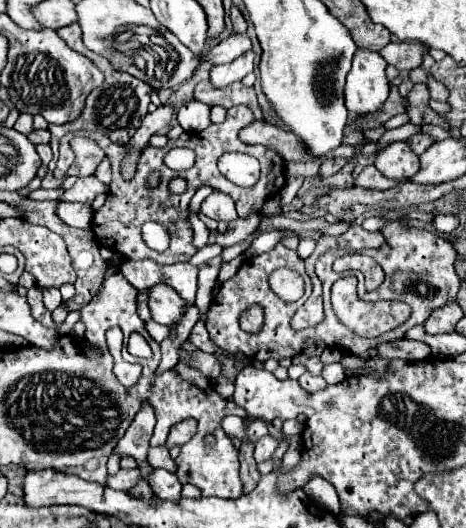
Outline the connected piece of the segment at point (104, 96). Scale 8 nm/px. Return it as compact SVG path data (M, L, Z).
M72 23L72 25L66 25L62 29L56 31L72 49L80 51L82 55L86 55L90 61L94 61L94 65L104 73L104 85L100 85L98 89L94 89L88 97L86 97L86 105L80 113L78 119L66 123L66 125L50 125L48 131L52 133L52 151L54 151L54 157L56 151L58 151L58 141L60 137L64 137L68 131L78 131L78 129L84 129L84 131L100 131L104 133L110 141L114 143L120 143L120 145L126 145L126 141L130 141L130 137L134 135L134 131L138 129L138 125L142 123L142 117L148 113L148 105L150 105L150 93L152 93L152 87L148 83L142 83L140 79L128 75L128 73L122 73L122 71L116 71L108 59L88 51L82 43L82 35L80 35L80 25L78 23Z

